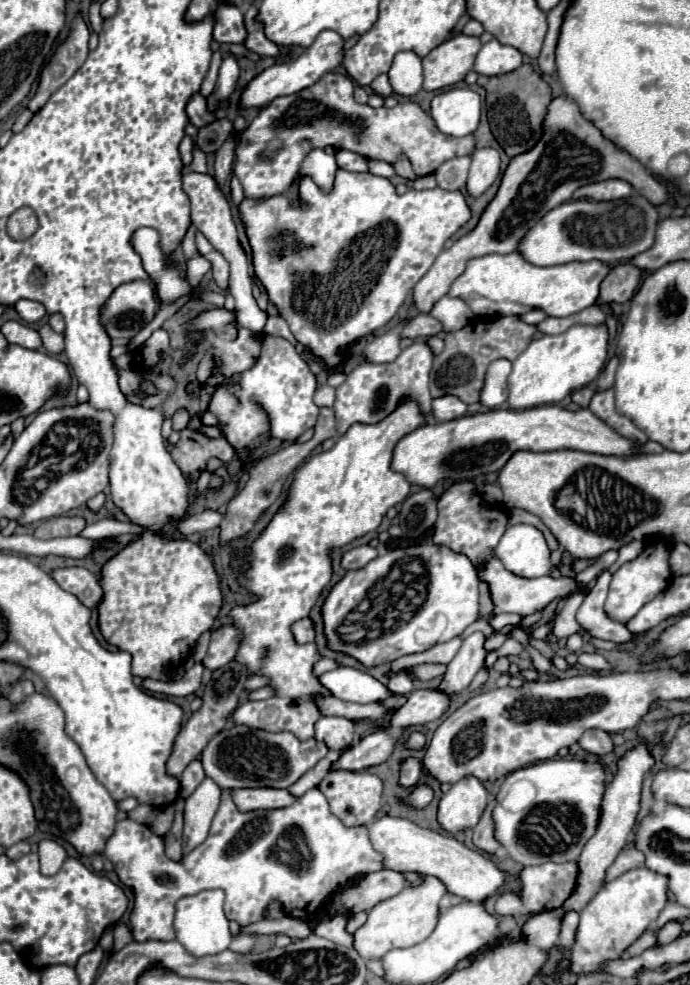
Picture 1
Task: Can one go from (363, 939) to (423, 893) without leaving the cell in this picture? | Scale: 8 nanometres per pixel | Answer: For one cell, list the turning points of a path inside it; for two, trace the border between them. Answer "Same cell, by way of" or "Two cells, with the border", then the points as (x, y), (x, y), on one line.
Same cell, by way of (412, 915)

